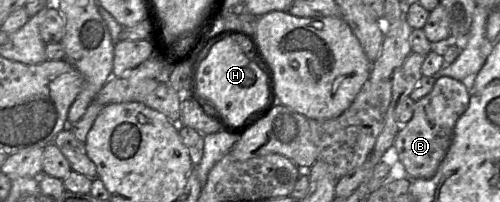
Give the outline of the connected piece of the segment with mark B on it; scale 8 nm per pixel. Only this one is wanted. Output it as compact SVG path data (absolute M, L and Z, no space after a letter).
M448 76L437 78L432 91L415 102L411 120L400 126L394 141L400 162L411 179L433 177L451 145L457 120L467 110L469 88L461 81Z

